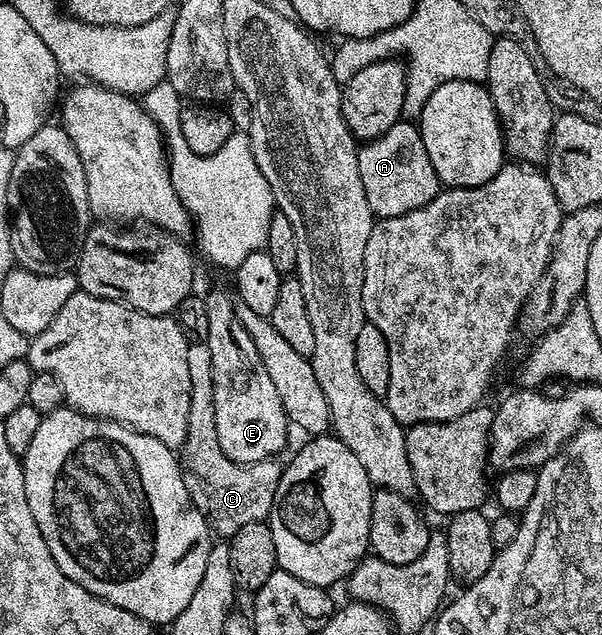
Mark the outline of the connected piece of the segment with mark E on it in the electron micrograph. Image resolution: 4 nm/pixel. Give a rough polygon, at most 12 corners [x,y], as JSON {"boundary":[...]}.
{"boundary":[[205,298],[217,444],[234,462],[287,446],[287,413],[235,302]]}

